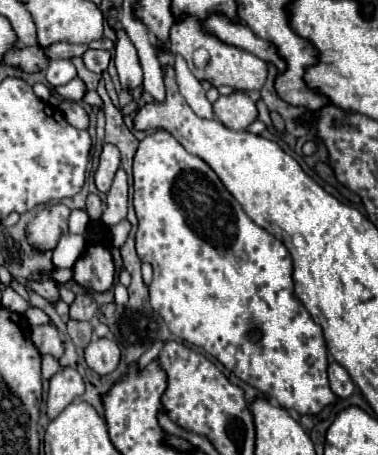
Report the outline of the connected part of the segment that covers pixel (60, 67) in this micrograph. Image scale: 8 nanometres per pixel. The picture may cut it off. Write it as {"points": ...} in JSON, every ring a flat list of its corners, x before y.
{"points":[[52,60,48,70,46,70,46,80,52,86,68,84,74,76,76,76,76,68,74,68,74,64,70,60]]}

